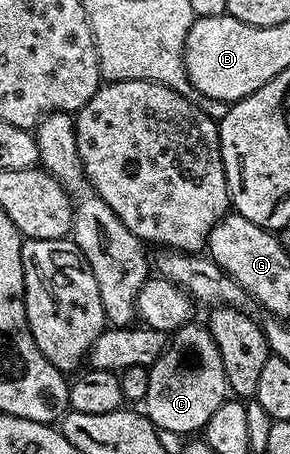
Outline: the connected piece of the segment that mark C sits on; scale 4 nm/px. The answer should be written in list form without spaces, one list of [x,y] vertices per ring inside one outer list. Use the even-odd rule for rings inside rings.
[[[192,321],[184,325],[182,329],[174,332],[170,336],[167,348],[161,353],[161,357],[157,357],[157,361],[152,363],[149,368],[149,393],[145,400],[145,414],[152,420],[160,432],[166,433],[168,431],[171,435],[187,435],[183,437],[191,437],[194,433],[202,432],[203,426],[209,421],[209,417],[213,417],[213,412],[217,409],[217,405],[221,405],[229,398],[229,388],[227,385],[227,378],[225,377],[225,364],[221,361],[221,349],[217,349],[217,341],[213,341],[211,332],[207,330],[206,326],[197,325],[198,322]]]

